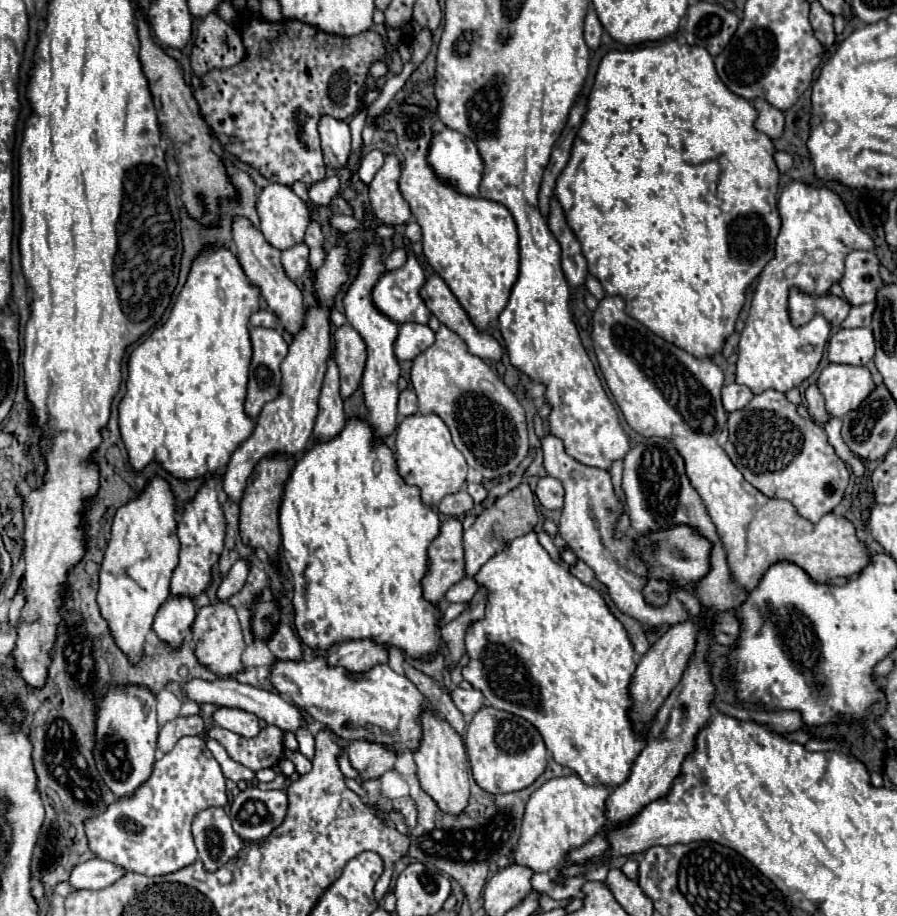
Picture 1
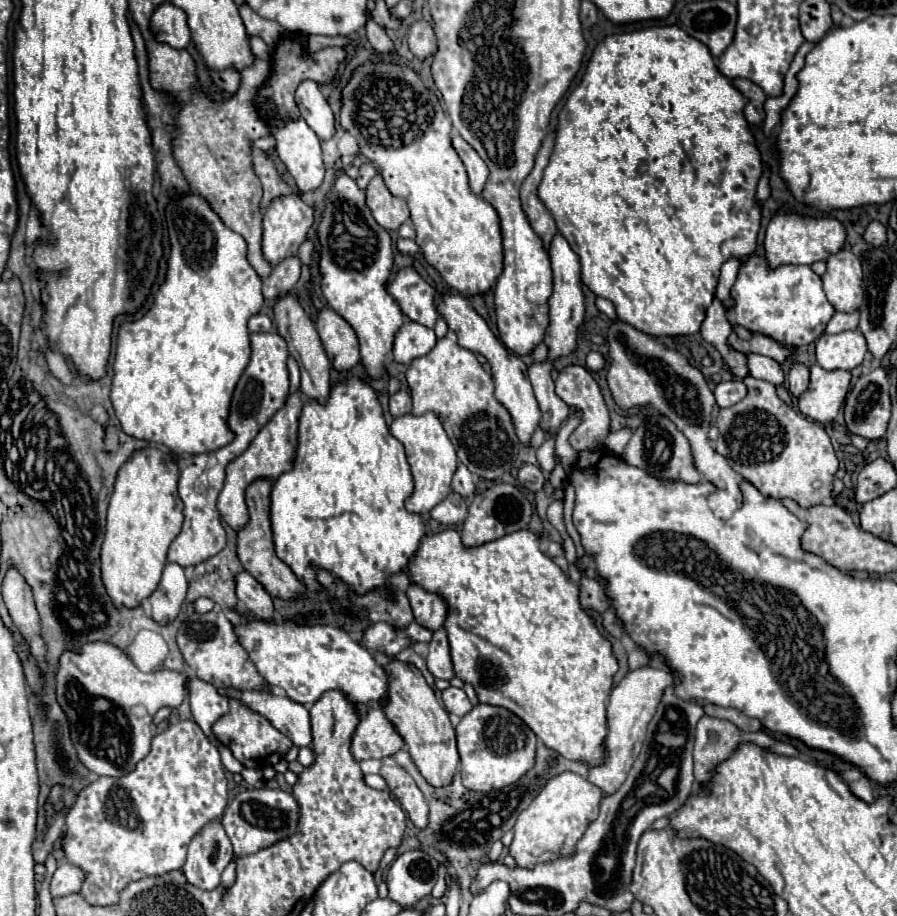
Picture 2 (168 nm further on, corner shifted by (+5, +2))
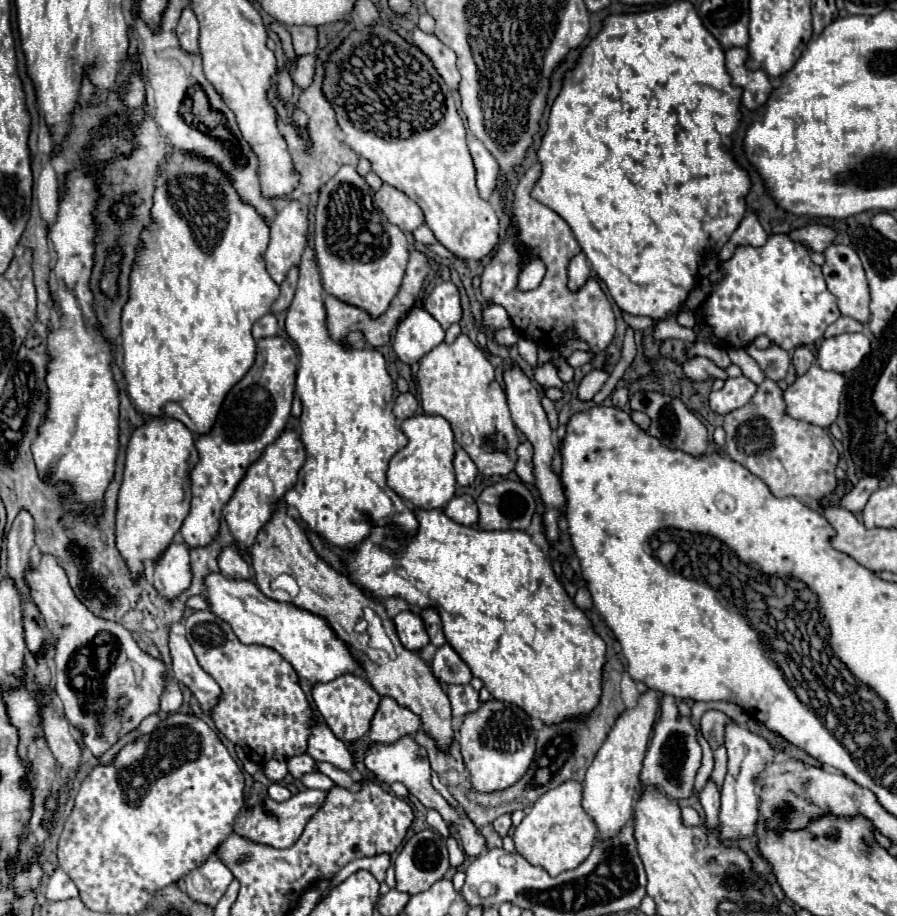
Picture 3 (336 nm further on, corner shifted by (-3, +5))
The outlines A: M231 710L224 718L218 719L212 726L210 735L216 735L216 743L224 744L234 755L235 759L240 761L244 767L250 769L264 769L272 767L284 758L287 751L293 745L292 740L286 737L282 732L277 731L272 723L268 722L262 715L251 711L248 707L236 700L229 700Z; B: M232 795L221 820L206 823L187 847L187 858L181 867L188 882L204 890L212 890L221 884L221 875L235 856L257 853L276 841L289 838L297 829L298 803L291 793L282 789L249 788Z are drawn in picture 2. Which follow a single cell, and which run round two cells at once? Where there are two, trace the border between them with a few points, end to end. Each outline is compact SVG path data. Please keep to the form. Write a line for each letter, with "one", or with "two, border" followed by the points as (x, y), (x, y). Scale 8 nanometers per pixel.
A: one
B: two, border (221, 820), (221, 825), (231, 843), (234, 856)

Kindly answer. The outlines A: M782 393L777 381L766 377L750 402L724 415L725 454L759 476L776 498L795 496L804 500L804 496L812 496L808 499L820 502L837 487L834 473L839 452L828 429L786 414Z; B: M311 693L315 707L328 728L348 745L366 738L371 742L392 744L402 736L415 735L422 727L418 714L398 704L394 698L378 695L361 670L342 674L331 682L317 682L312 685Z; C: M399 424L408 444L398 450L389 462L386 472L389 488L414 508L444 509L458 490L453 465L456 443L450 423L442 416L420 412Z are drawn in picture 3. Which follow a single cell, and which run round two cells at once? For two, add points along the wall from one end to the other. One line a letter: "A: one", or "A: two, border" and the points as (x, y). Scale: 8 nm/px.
A: one
B: two, border (381, 697), (371, 718), (367, 737)
C: one

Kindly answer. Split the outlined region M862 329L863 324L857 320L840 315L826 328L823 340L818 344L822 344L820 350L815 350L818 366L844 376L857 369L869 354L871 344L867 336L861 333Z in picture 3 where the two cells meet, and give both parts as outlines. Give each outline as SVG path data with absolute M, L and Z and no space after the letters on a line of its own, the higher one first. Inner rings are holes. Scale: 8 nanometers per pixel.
M840 315L838 320L835 320L835 322L832 322L832 324L826 328L823 339L832 338L833 336L839 336L845 333L862 332L862 329L863 324L860 324L857 320Z
M861 332L857 333L845 333L840 334L839 336L833 336L832 338L826 338L820 340L818 345L820 346L820 350L815 350L816 352L816 363L822 370L838 372L846 376L851 373L851 371L857 369L859 364L863 358L869 354L870 351L870 340L868 340L867 336L862 334Z

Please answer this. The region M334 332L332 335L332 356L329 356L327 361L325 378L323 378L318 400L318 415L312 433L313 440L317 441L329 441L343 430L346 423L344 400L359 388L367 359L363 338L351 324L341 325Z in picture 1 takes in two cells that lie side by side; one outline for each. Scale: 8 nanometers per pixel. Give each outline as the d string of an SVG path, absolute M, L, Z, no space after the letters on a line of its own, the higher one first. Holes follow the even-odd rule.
M351 324L337 327L332 335L332 356L340 372L340 394L345 400L360 386L367 350L361 335Z
M329 356L318 400L319 409L312 433L313 440L329 441L339 435L346 423L343 406L344 399L340 394L340 372L334 356Z

